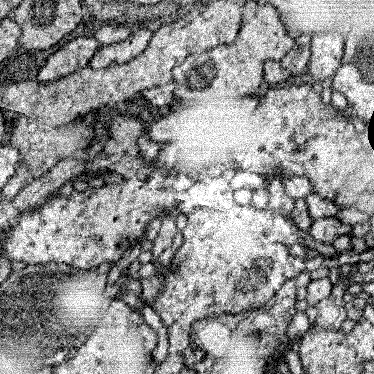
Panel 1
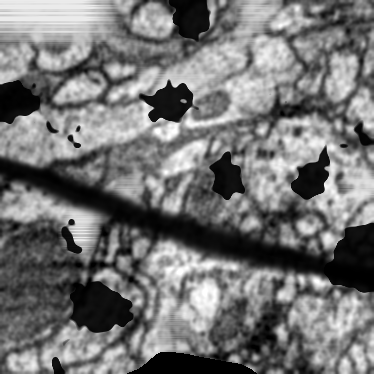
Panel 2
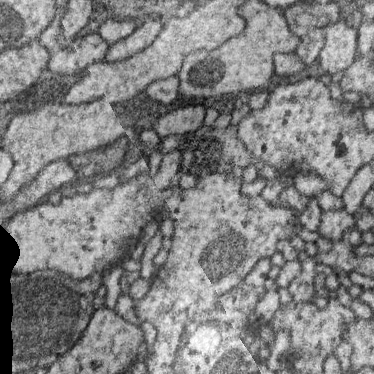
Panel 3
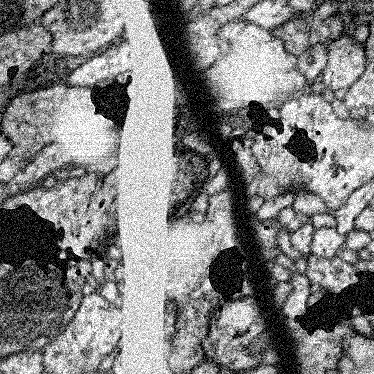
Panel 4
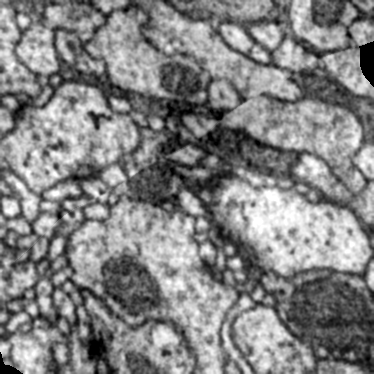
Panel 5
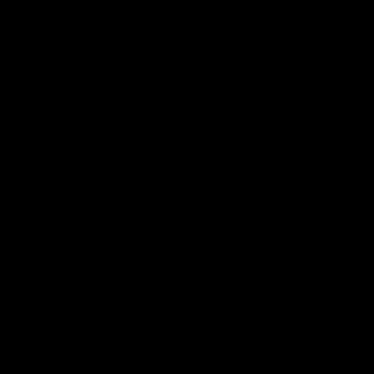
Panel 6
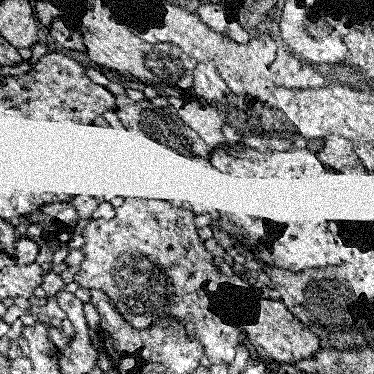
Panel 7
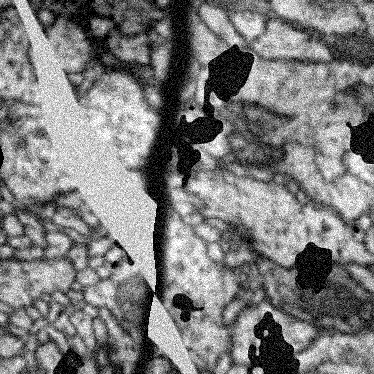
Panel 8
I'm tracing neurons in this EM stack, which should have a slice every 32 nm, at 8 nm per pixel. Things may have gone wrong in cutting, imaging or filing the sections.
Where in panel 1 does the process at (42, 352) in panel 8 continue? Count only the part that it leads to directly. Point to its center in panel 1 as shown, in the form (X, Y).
(332, 361)

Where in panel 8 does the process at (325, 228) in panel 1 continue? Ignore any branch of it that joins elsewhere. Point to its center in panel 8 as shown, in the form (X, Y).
(58, 243)

